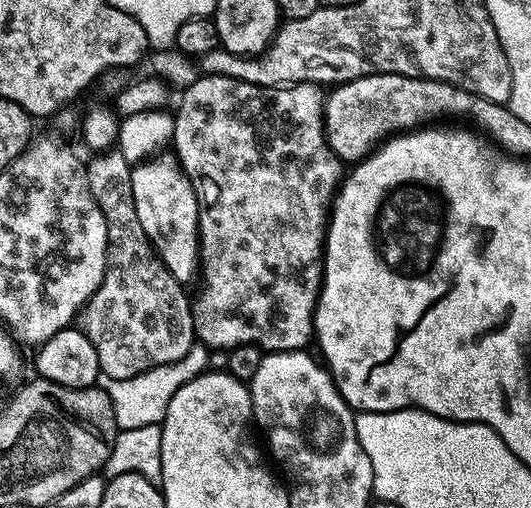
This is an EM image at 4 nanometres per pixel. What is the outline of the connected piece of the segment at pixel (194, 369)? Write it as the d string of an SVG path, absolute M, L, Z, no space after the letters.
M195 343L187 355L177 360L176 363L152 368L138 376L118 380L101 374L98 387L112 399L114 421L117 422L119 430L161 424L163 418L166 417L168 403L171 402L176 391L184 383L190 382L192 378L198 377L207 370L208 355L210 355L210 351L207 346Z

